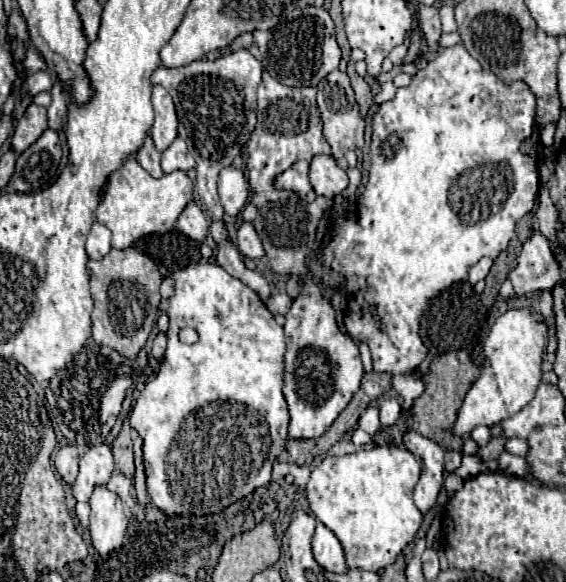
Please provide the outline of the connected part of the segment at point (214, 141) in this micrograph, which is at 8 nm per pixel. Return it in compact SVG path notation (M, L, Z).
M238 50L214 62L196 60L180 68L160 66L152 74L152 84L164 86L174 98L178 112L178 136L188 144L196 160L196 190L212 222L224 222L224 210L218 200L218 174L240 156L256 126L256 88L260 84L260 62L248 52Z

